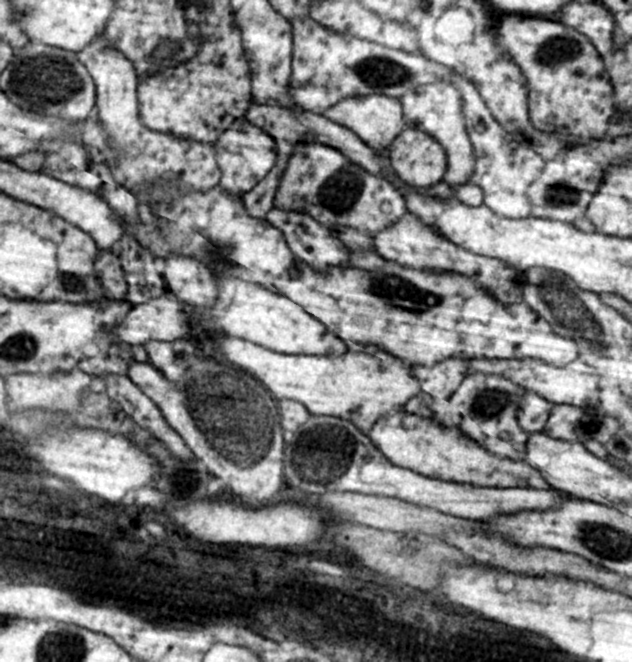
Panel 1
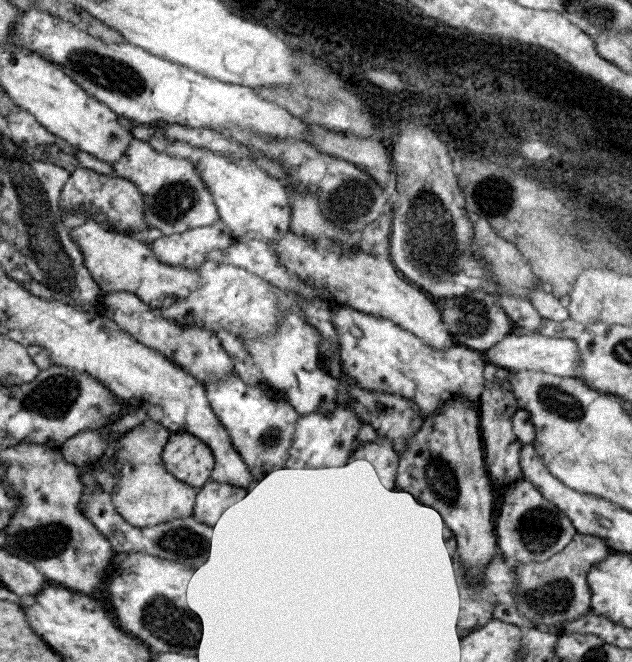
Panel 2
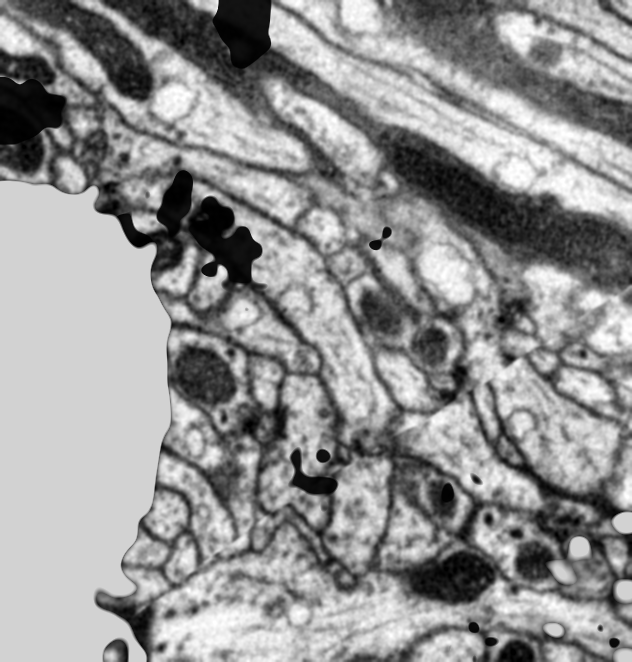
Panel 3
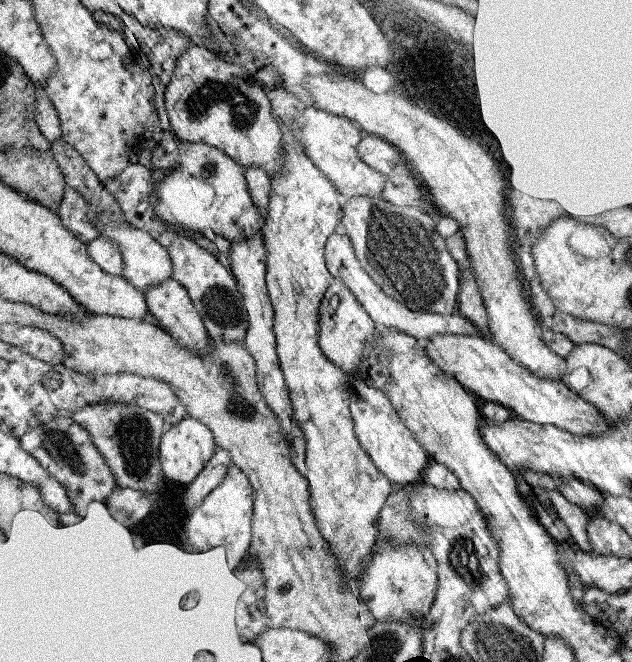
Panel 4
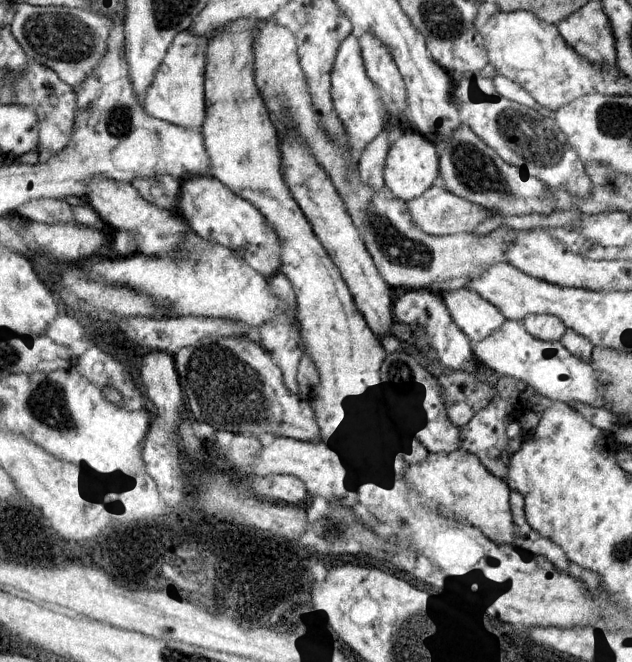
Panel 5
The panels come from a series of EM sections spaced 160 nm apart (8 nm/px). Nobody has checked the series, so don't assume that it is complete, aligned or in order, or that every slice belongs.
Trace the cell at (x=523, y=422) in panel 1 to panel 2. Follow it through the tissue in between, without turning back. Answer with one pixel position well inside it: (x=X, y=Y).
(x=114, y=199)

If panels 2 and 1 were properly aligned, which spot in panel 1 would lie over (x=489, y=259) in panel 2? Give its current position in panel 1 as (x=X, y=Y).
(x=176, y=420)

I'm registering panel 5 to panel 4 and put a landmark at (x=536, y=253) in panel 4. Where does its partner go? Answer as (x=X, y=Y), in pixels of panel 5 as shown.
(x=111, y=424)

